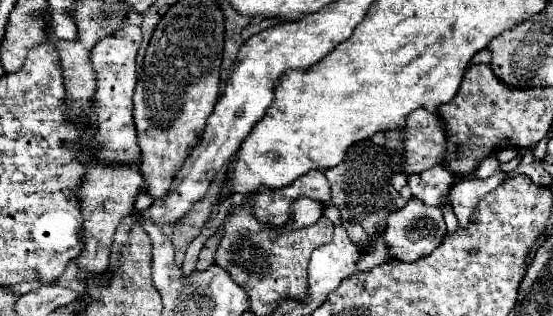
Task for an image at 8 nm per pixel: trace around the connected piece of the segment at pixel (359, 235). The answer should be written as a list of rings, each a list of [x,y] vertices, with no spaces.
[[[341,221],[341,225],[347,229],[349,238],[353,243],[357,243],[361,247],[361,251],[365,251],[370,245],[372,237],[368,235],[361,225],[353,225],[351,221]]]

